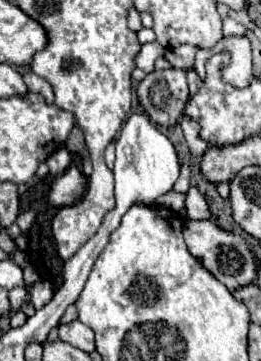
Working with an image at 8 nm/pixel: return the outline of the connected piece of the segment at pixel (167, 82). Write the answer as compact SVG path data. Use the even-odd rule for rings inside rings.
M169 68L147 74L137 84L137 100L145 108L151 122L163 128L177 126L189 100L185 70Z

